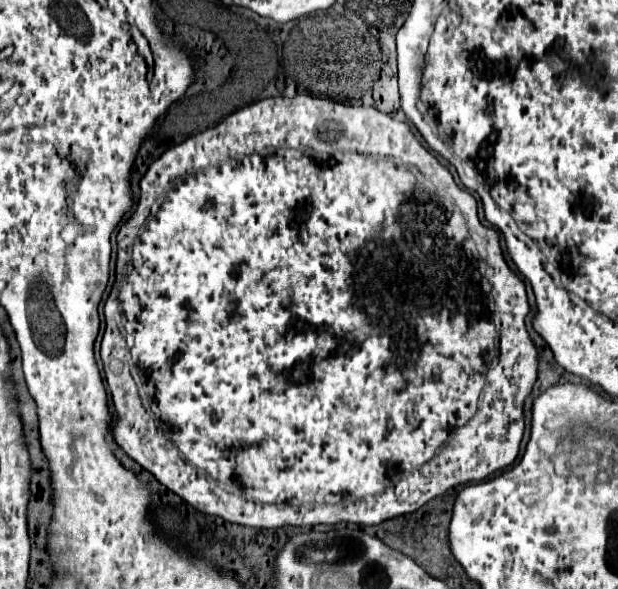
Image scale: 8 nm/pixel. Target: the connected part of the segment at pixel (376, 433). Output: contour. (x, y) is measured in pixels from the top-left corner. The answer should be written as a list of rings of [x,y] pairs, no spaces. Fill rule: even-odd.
[[[297,94],[297,95],[296,95],[296,96],[295,96],[295,98],[288,98],[288,97],[286,97],[286,96],[277,96],[277,97],[275,97],[275,98],[273,98],[273,97],[271,97],[271,98],[265,98],[265,100],[259,100],[259,102],[255,102],[255,104],[251,104],[251,106],[245,106],[245,108],[241,108],[241,110],[237,110],[237,112],[233,112],[233,114],[229,114],[229,116],[227,116],[227,118],[225,118],[225,120],[223,120],[223,122],[221,122],[221,124],[217,124],[217,126],[215,126],[215,128],[207,128],[207,130],[203,130],[203,132],[199,132],[199,134],[195,134],[195,136],[191,136],[191,138],[187,138],[187,140],[185,140],[185,142],[181,142],[181,144],[179,144],[179,146],[173,146],[173,148],[169,148],[169,150],[167,150],[167,152],[165,152],[165,154],[163,154],[163,156],[161,156],[161,158],[159,158],[159,160],[155,160],[155,162],[153,162],[153,164],[151,164],[151,166],[149,166],[149,170],[147,170],[147,174],[145,174],[145,176],[143,176],[143,178],[141,178],[141,182],[139,182],[139,202],[137,202],[137,208],[135,208],[135,212],[133,212],[133,214],[131,214],[131,216],[129,216],[129,218],[127,218],[127,220],[125,220],[125,222],[123,222],[123,226],[121,226],[121,228],[119,228],[119,234],[117,234],[117,244],[119,244],[119,256],[117,256],[117,280],[119,280],[119,288],[117,288],[117,314],[119,314],[119,316],[107,316],[107,318],[109,318],[109,320],[107,320],[107,328],[105,328],[105,336],[103,336],[103,339],[102,339],[102,342],[101,342],[101,360],[103,360],[103,370],[105,370],[105,378],[107,378],[107,384],[109,384],[109,390],[111,390],[111,396],[113,396],[113,406],[115,406],[115,412],[117,412],[117,420],[115,420],[115,422],[113,422],[113,438],[115,438],[115,442],[117,442],[117,444],[119,444],[119,446],[121,446],[121,448],[123,448],[123,450],[125,450],[125,452],[127,452],[127,454],[129,454],[129,456],[131,456],[131,458],[133,458],[133,460],[135,460],[135,462],[137,462],[137,464],[141,464],[141,466],[143,466],[143,468],[145,468],[145,470],[147,470],[147,472],[151,472],[151,474],[153,474],[153,476],[155,476],[155,478],[157,478],[157,480],[159,480],[159,482],[161,482],[161,484],[163,484],[163,486],[167,486],[167,488],[169,488],[169,490],[171,490],[171,492],[175,492],[175,494],[177,494],[177,496],[181,496],[181,498],[183,498],[183,500],[185,500],[185,502],[189,502],[189,504],[191,504],[191,506],[193,506],[193,508],[197,508],[197,510],[199,510],[199,512],[203,512],[203,514],[209,514],[209,516],[219,516],[219,518],[223,518],[223,520],[227,520],[227,522],[233,522],[233,524],[241,524],[241,526],[251,526],[251,528],[281,528],[281,526],[315,526],[315,524],[339,524],[339,522],[353,522],[353,524],[369,524],[369,526],[371,526],[371,524],[381,524],[381,522],[385,522],[385,520],[389,520],[389,518],[395,518],[395,516],[403,516],[403,514],[409,514],[409,512],[415,512],[415,510],[417,510],[417,508],[421,508],[421,506],[425,506],[425,504],[427,504],[427,502],[429,502],[429,500],[433,500],[433,498],[435,498],[435,496],[441,496],[441,494],[445,494],[445,492],[447,492],[447,490],[449,490],[449,488],[453,488],[453,486],[459,486],[459,484],[467,484],[467,482],[473,482],[473,480],[487,480],[487,478],[489,478],[489,476],[493,476],[493,474],[497,474],[497,472],[501,472],[501,470],[505,470],[505,468],[509,468],[509,466],[511,466],[511,464],[513,464],[513,462],[515,462],[515,458],[517,458],[517,452],[519,452],[519,444],[521,444],[521,440],[523,440],[523,435],[524,435],[524,432],[525,432],[525,426],[523,426],[523,424],[525,424],[525,416],[523,416],[523,406],[525,406],[525,398],[527,398],[527,396],[529,396],[529,394],[531,394],[531,390],[533,390],[533,384],[535,384],[535,380],[537,380],[537,370],[539,370],[539,362],[537,362],[537,360],[539,360],[539,354],[537,354],[537,348],[535,348],[535,344],[533,344],[533,340],[531,340],[531,338],[529,338],[529,332],[527,332],[527,328],[525,328],[525,318],[527,318],[527,314],[529,314],[529,312],[531,312],[531,308],[529,308],[529,302],[527,302],[527,294],[525,294],[525,286],[523,286],[523,282],[521,282],[521,280],[519,280],[519,278],[517,278],[517,276],[515,276],[515,274],[513,274],[513,272],[511,272],[511,270],[509,270],[509,266],[507,266],[507,264],[505,264],[505,260],[503,260],[503,254],[501,254],[501,248],[499,248],[499,236],[497,236],[497,232],[495,232],[495,230],[493,230],[493,227],[487,227],[487,226],[483,226],[483,224],[481,224],[481,222],[480,222],[480,220],[479,220],[479,216],[478,216],[478,207],[477,207],[477,202],[475,202],[475,198],[473,198],[473,196],[471,196],[471,194],[470,194],[470,193],[469,193],[469,192],[467,192],[467,190],[466,190],[466,189],[465,189],[465,190],[462,190],[462,189],[461,189],[461,188],[460,188],[460,187],[459,187],[459,186],[458,186],[458,185],[457,185],[457,184],[456,184],[456,183],[455,183],[455,182],[453,182],[453,176],[451,176],[451,172],[449,172],[449,170],[445,170],[445,168],[443,168],[443,166],[441,166],[441,164],[439,164],[439,160],[437,160],[437,158],[435,158],[435,156],[433,156],[433,154],[431,154],[431,152],[429,152],[429,150],[427,150],[427,148],[426,148],[426,147],[425,147],[425,146],[423,146],[423,144],[422,144],[422,142],[421,142],[421,141],[420,141],[420,139],[419,139],[419,138],[418,138],[418,137],[417,137],[417,136],[416,136],[416,135],[415,135],[415,134],[413,134],[413,132],[411,132],[411,128],[409,128],[409,126],[407,126],[407,124],[405,124],[405,122],[397,122],[397,120],[393,120],[393,118],[391,118],[391,116],[387,116],[387,114],[381,114],[381,112],[379,112],[379,110],[375,110],[375,108],[365,108],[365,106],[345,106],[345,104],[337,104],[337,102],[331,102],[331,100],[329,100],[329,99],[328,99],[328,98],[317,98],[317,97],[313,97],[313,96],[309,96],[309,94]],[[337,236],[339,236],[339,250],[341,250],[341,252],[343,252],[343,254],[345,254],[345,256],[347,256],[347,258],[337,258]],[[497,338],[499,338],[499,360],[495,360],[495,358],[497,358],[497,356],[495,356],[495,340],[497,340]],[[467,422],[469,422],[469,423],[468,423],[468,425],[469,425],[469,427],[470,427],[470,428],[472,428],[472,427],[473,427],[473,429],[471,429],[471,430],[468,430],[468,452],[461,452],[461,458],[459,458],[459,460],[455,460],[455,461],[454,461],[454,459],[451,459],[451,458],[453,458],[453,454],[451,454],[451,453],[449,453],[449,452],[447,452],[447,450],[445,450],[445,448],[447,448],[447,446],[449,446],[449,442],[447,442],[447,438],[449,438],[449,434],[451,434],[451,432],[457,432],[457,428],[463,428],[463,426],[465,426],[465,424],[467,424]]]

